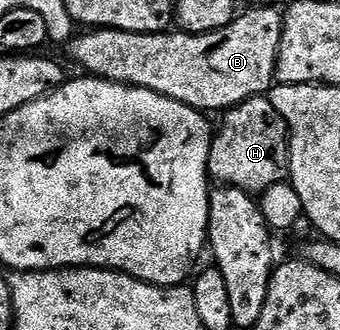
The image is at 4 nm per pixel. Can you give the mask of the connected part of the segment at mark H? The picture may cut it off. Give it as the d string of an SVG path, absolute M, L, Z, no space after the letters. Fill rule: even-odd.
M267 95L255 96L239 104L237 108L227 109L222 119L224 121L221 122L220 128L218 124L215 129L212 149L208 155L208 174L217 185L237 188L249 194L259 194L270 186L285 183L289 179L288 124Z

